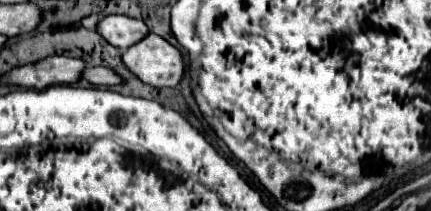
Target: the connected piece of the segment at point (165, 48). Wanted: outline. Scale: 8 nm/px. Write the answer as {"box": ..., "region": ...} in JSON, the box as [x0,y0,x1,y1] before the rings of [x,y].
{"box":[122,33,184,87],"region":[[[154,33],[128,47],[122,53],[122,63],[132,75],[152,87],[176,87],[184,69],[180,51]]]}

